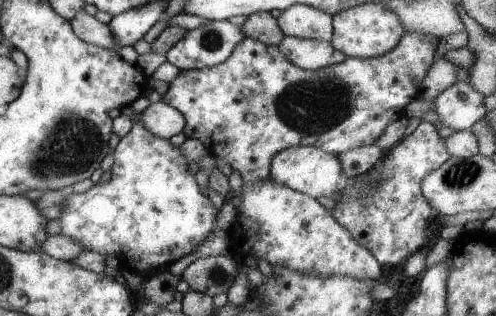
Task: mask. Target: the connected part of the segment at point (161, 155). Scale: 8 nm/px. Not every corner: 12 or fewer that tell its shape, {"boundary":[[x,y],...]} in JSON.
{"boundary":[[136,121],[110,177],[72,192],[61,233],[149,276],[218,212]]}

